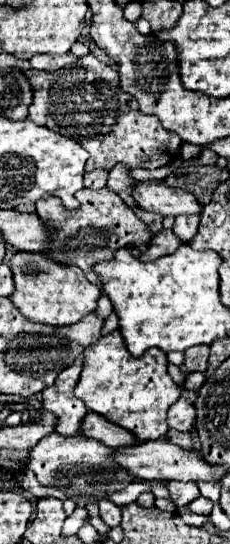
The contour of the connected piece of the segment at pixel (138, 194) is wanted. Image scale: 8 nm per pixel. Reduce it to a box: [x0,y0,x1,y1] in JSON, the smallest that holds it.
[134,181,202,217]

